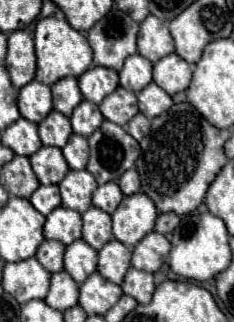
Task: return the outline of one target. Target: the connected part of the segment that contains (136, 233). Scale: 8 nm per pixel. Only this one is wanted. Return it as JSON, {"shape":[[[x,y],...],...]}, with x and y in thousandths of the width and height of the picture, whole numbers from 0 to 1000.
{"shape":[[[620,599],[526,612],[517,637],[483,661],[483,736],[543,767],[585,761],[637,717],[654,717],[671,680],[671,643]]]}

